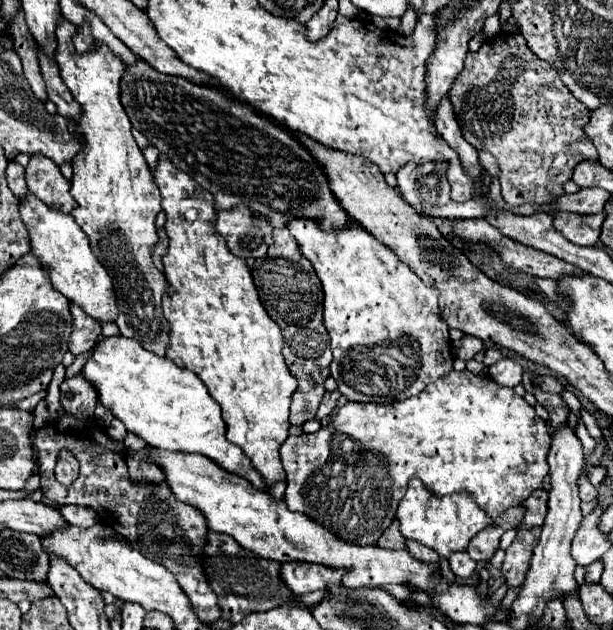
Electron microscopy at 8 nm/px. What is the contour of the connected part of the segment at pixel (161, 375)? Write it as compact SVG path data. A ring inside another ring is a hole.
M120 335L108 337L94 347L82 375L94 383L100 401L114 413L114 417L150 447L206 455L228 473L250 481L256 489L270 491L250 459L244 457L244 451L226 439L226 423L220 415L220 405L212 401L206 385L196 373L180 369L174 361L158 357L146 351L138 341Z

